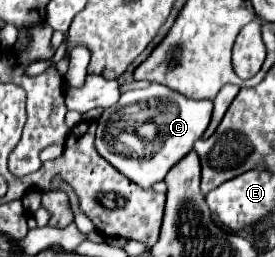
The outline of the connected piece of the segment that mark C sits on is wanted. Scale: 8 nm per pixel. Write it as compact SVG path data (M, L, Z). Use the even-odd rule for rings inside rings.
M157 83L149 85L147 89L131 89L121 95L117 105L105 109L103 115L97 119L99 127L95 147L99 155L105 157L115 169L119 169L127 179L143 189L149 189L155 183L163 181L169 169L175 167L193 149L197 139L201 139L211 121L211 111L213 103L209 99L189 99ZM145 123L153 123L155 133L145 137L135 133ZM123 133L129 133L129 145L125 143ZM133 135L139 137L143 147L131 147Z

